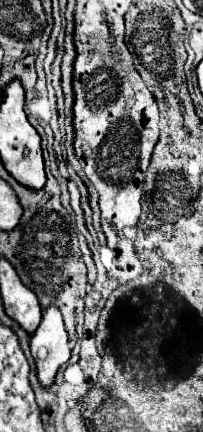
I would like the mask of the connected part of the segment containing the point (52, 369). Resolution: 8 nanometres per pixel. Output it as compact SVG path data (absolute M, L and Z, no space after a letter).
M55 306L43 310L43 320L37 332L31 336L31 356L35 358L39 384L49 388L55 382L57 370L71 356L65 324Z

